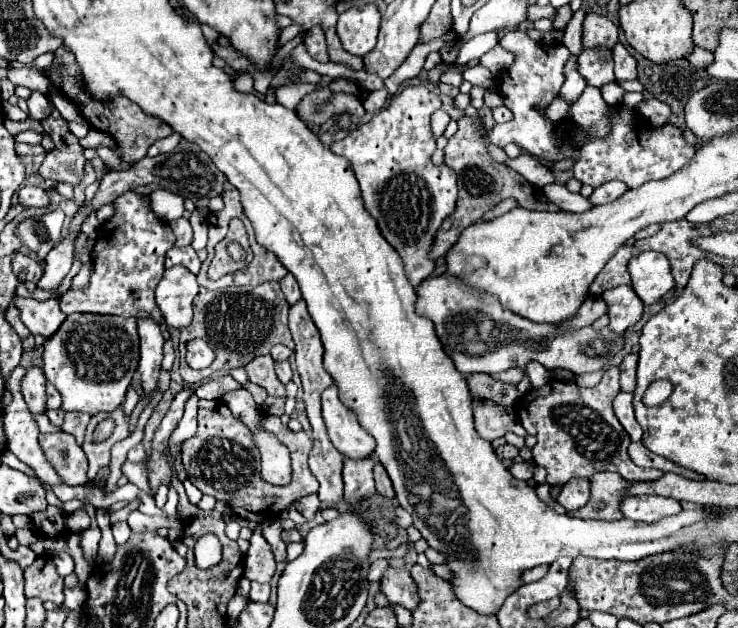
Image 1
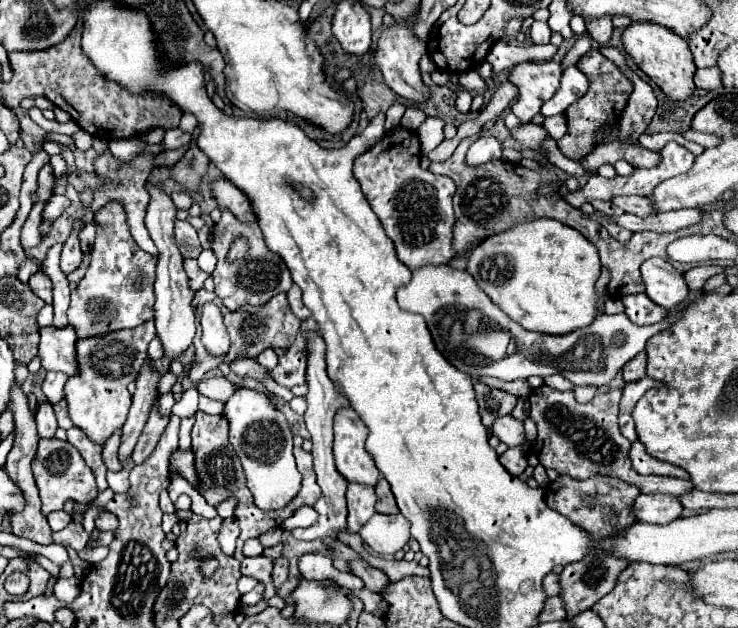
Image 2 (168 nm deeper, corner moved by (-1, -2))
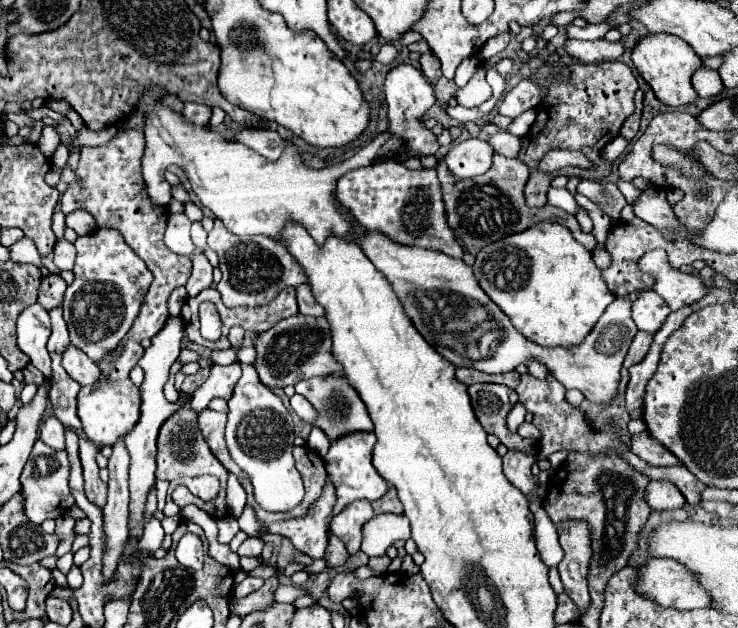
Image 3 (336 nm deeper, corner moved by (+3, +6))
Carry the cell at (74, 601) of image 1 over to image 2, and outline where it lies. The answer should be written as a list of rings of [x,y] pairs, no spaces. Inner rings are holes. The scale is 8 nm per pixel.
[[[71,576],[71,578],[59,578],[57,584],[55,584],[55,588],[53,588],[55,596],[61,602],[71,602],[77,596],[79,590],[81,590],[81,580],[77,580],[75,576]]]

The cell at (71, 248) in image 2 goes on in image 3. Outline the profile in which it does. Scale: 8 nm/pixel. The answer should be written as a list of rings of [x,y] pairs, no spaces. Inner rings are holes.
[[[59,240],[53,250],[53,258],[59,270],[73,270],[75,266],[75,246],[67,240]]]

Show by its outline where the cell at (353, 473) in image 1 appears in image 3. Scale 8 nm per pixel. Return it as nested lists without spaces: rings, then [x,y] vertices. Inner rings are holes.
[[[353,500],[333,518],[331,532],[343,540],[349,554],[355,554],[361,546],[361,526],[373,518],[373,508],[369,500]]]

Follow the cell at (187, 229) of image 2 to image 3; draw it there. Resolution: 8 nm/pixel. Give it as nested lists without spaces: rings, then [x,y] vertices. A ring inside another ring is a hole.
[[[171,214],[165,230],[167,248],[183,256],[191,256],[195,252],[195,244],[191,242],[189,230],[191,230],[191,220],[185,214]]]

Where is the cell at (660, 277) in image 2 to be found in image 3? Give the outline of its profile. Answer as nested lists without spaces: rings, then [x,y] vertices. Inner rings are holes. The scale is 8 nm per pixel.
[[[649,250],[639,260],[639,270],[651,274],[655,278],[653,290],[667,302],[671,310],[679,310],[685,304],[693,304],[695,300],[707,294],[703,280],[695,274],[685,274],[673,268],[667,260],[665,250]]]

